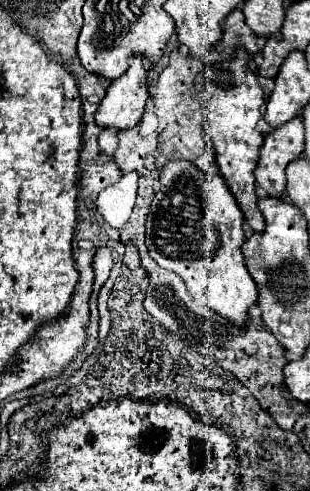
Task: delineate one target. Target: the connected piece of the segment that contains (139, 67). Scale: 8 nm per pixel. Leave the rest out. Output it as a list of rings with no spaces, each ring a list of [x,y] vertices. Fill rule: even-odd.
[[[137,55],[129,59],[129,69],[109,85],[107,95],[95,113],[95,123],[119,131],[133,129],[141,121],[147,99],[147,71],[143,59]]]

